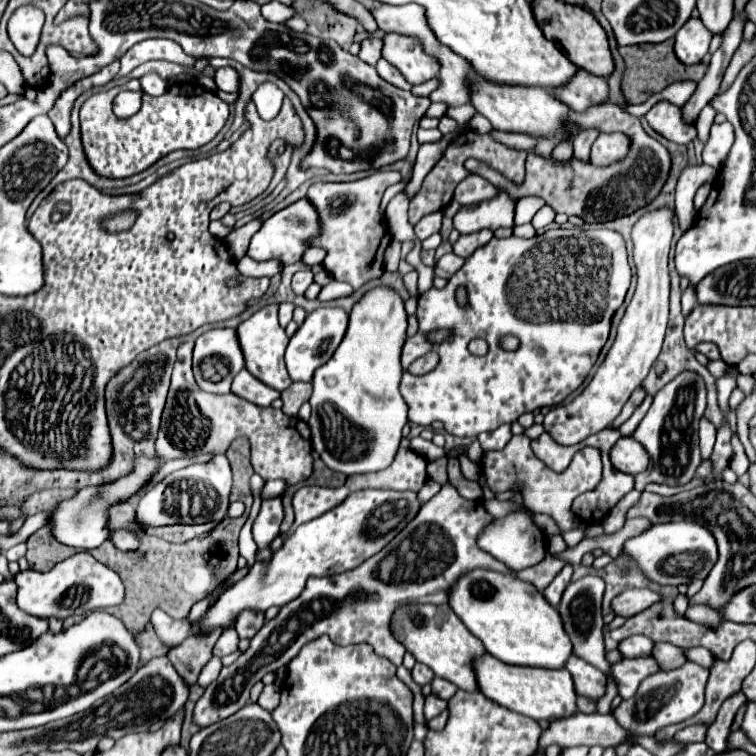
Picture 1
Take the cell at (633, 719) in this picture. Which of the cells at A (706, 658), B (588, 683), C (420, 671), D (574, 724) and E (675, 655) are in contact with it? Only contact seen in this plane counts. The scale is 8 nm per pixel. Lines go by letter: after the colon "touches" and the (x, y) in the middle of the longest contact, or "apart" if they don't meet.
A: touches (698, 663)
B: apart
C: apart
D: touches (621, 725)
E: touches (674, 668)

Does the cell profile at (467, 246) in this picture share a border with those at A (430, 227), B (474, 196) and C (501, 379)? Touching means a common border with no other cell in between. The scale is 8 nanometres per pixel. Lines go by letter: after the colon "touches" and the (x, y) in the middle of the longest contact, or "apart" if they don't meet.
A: apart
B: apart
C: touches (479, 246)

